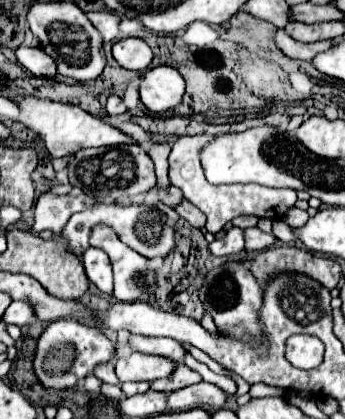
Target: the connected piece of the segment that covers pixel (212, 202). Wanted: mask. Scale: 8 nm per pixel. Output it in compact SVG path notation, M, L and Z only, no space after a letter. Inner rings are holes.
M181 136L175 144L173 150L169 154L169 178L171 184L183 190L183 196L193 202L195 206L199 206L205 214L207 214L207 230L217 234L227 222L231 222L233 218L241 216L241 214L253 214L259 218L269 218L269 220L279 220L285 216L285 212L295 206L297 202L297 194L291 188L267 188L261 184L225 184L225 186L213 186L203 178L203 170L199 164L199 156L197 150L201 148L201 144L213 140L213 136Z

